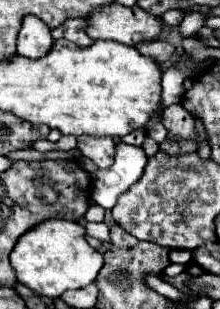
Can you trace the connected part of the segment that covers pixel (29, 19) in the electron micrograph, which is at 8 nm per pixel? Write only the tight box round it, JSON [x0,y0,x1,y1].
[18,16,52,58]

